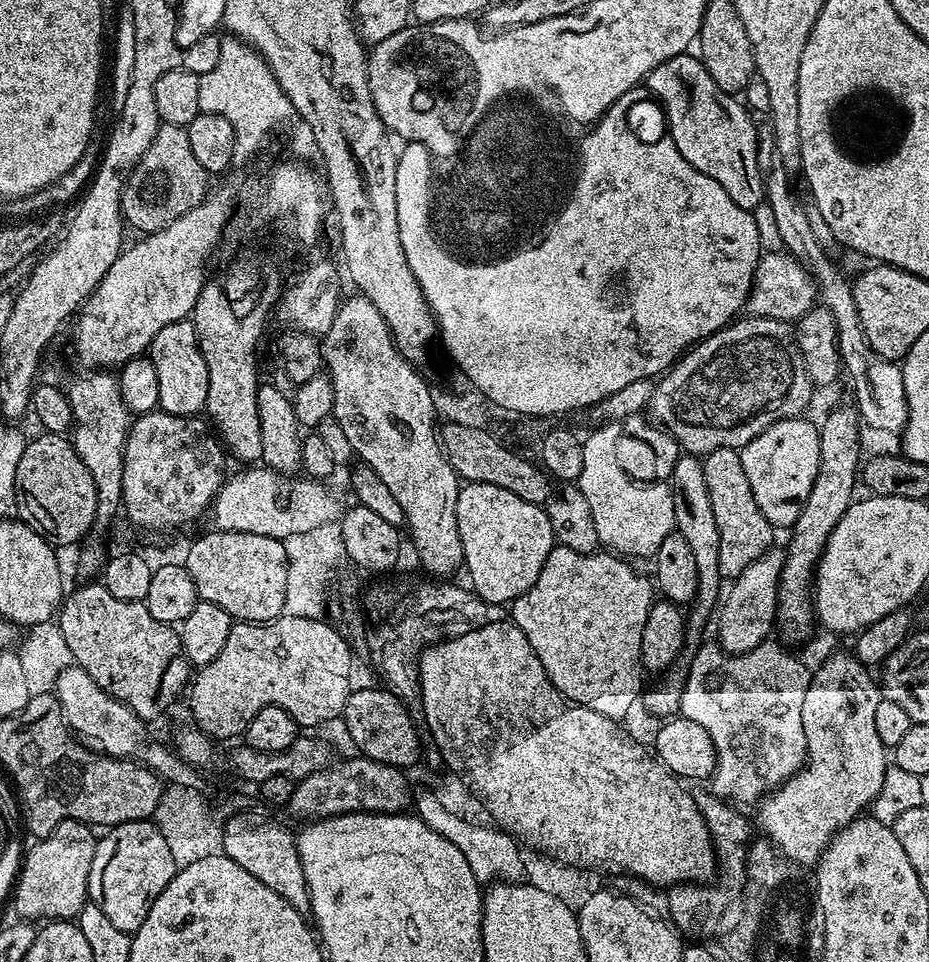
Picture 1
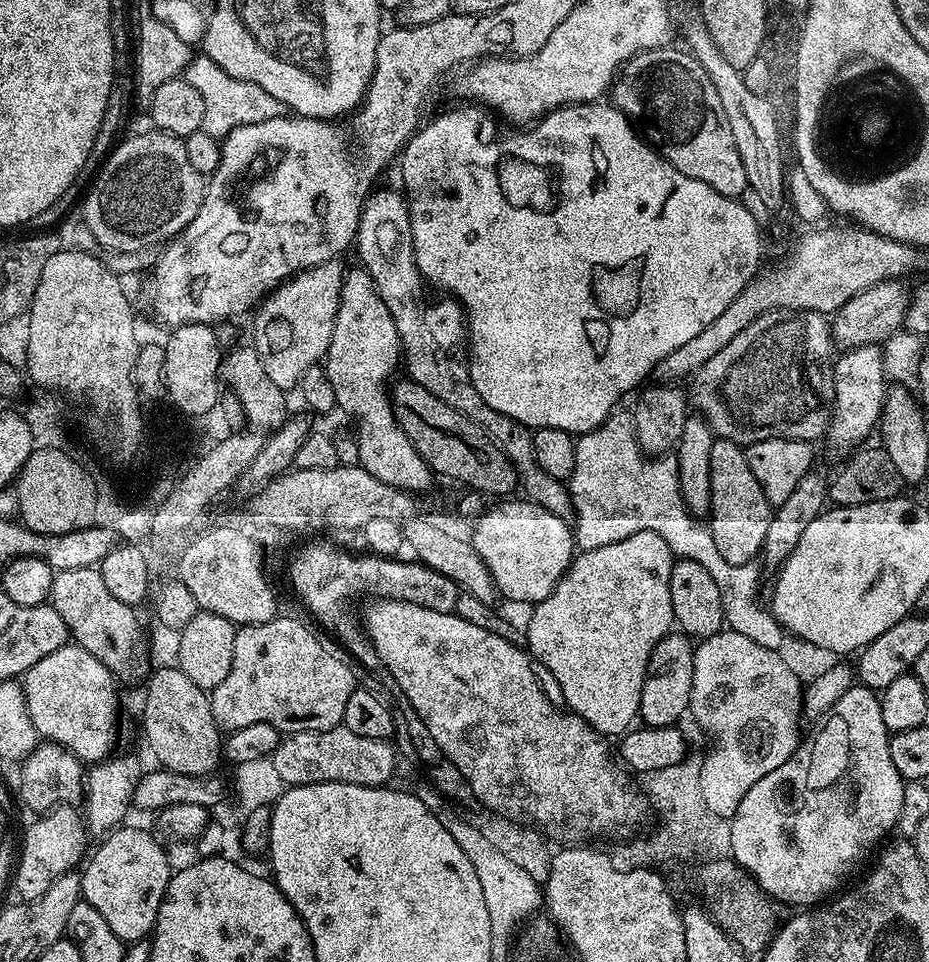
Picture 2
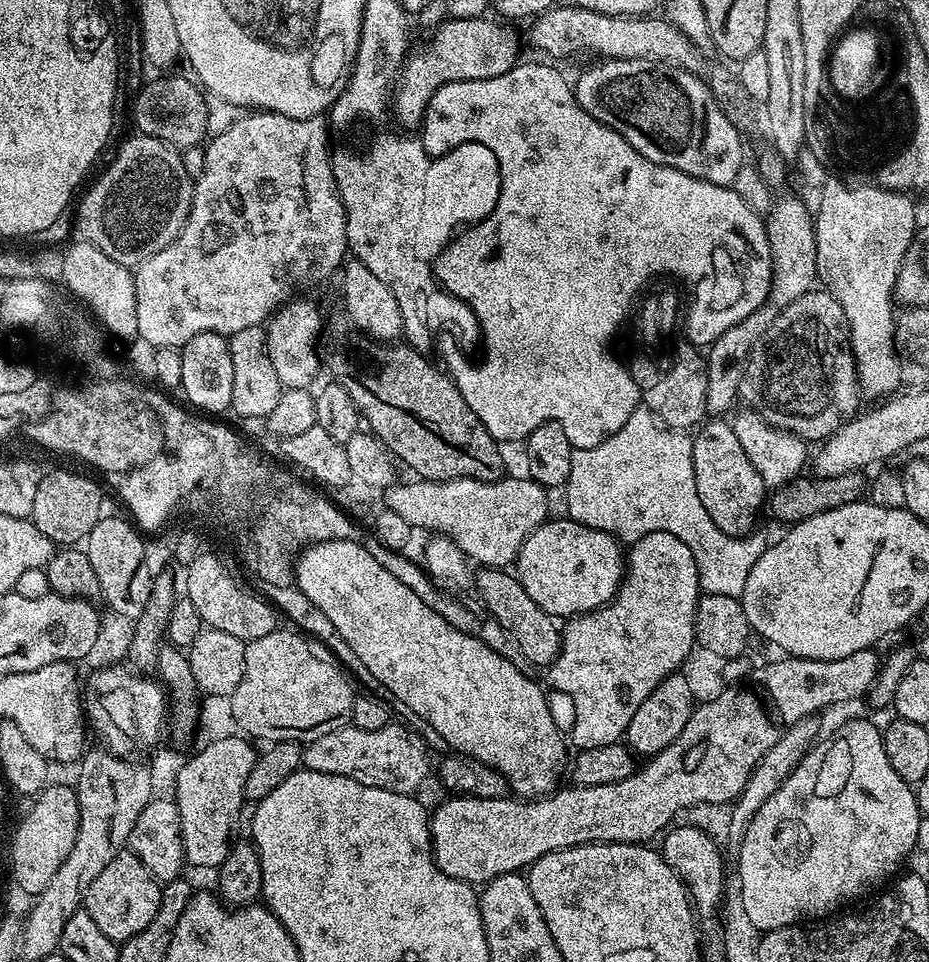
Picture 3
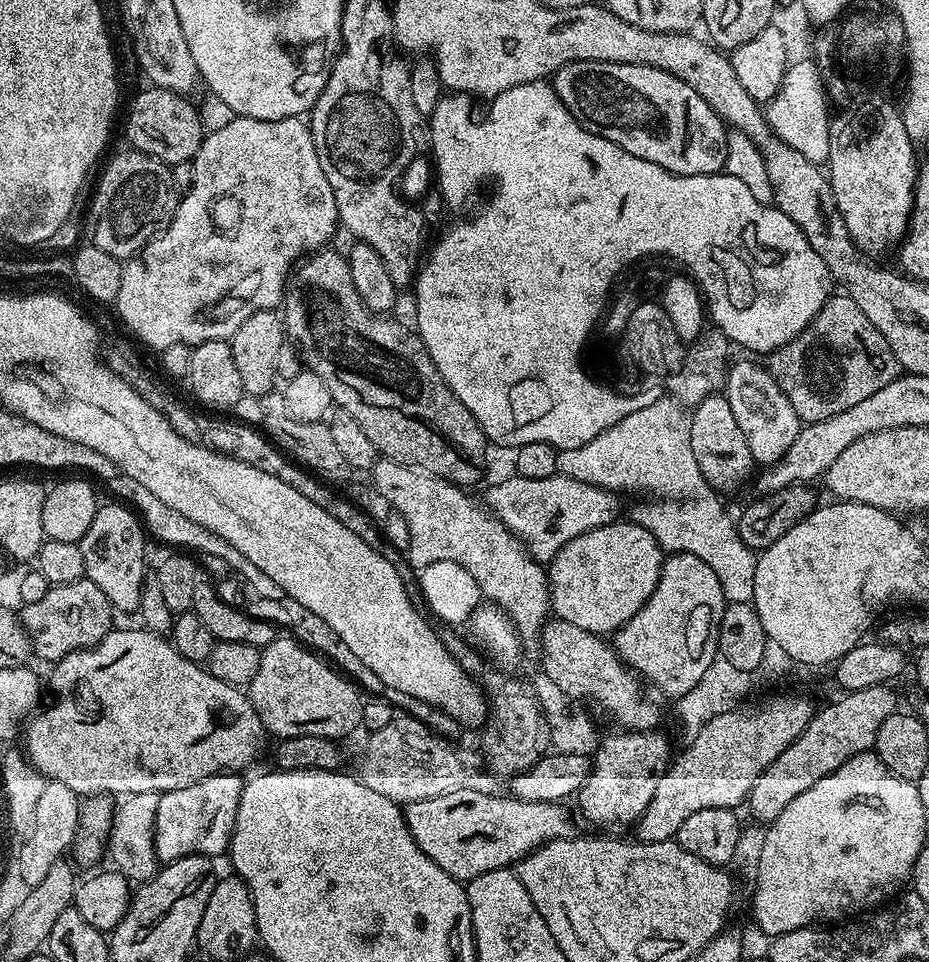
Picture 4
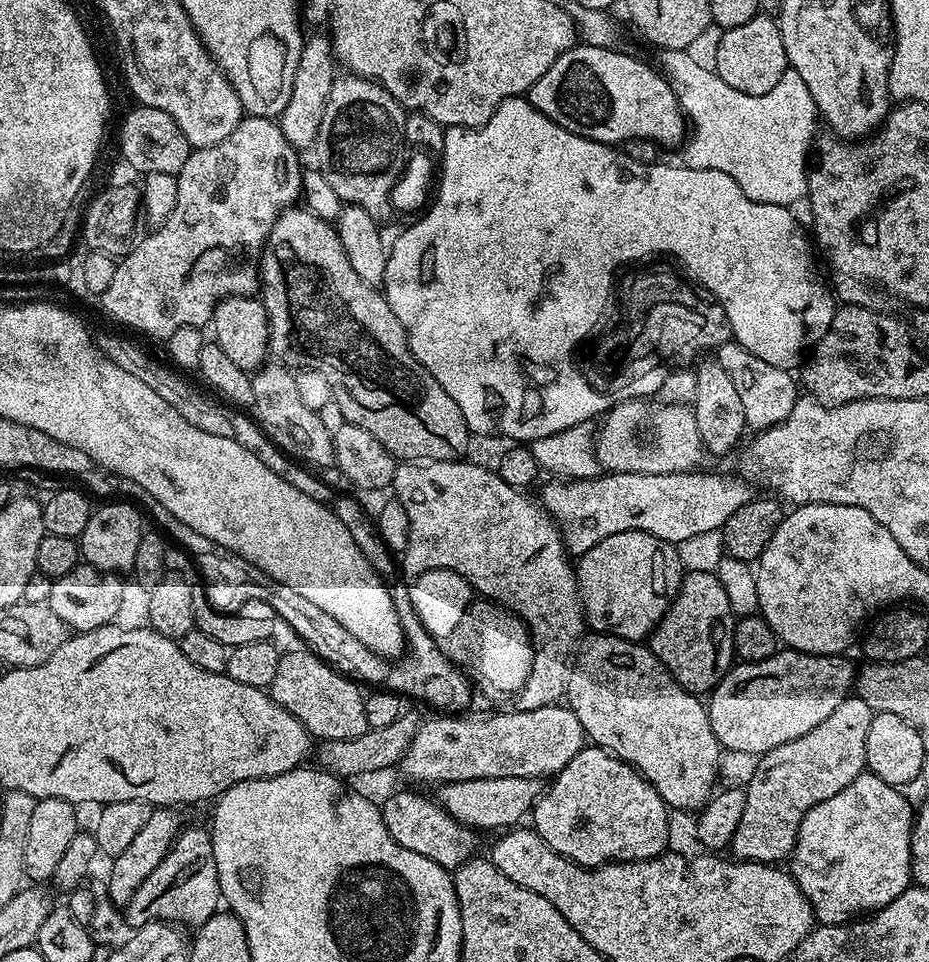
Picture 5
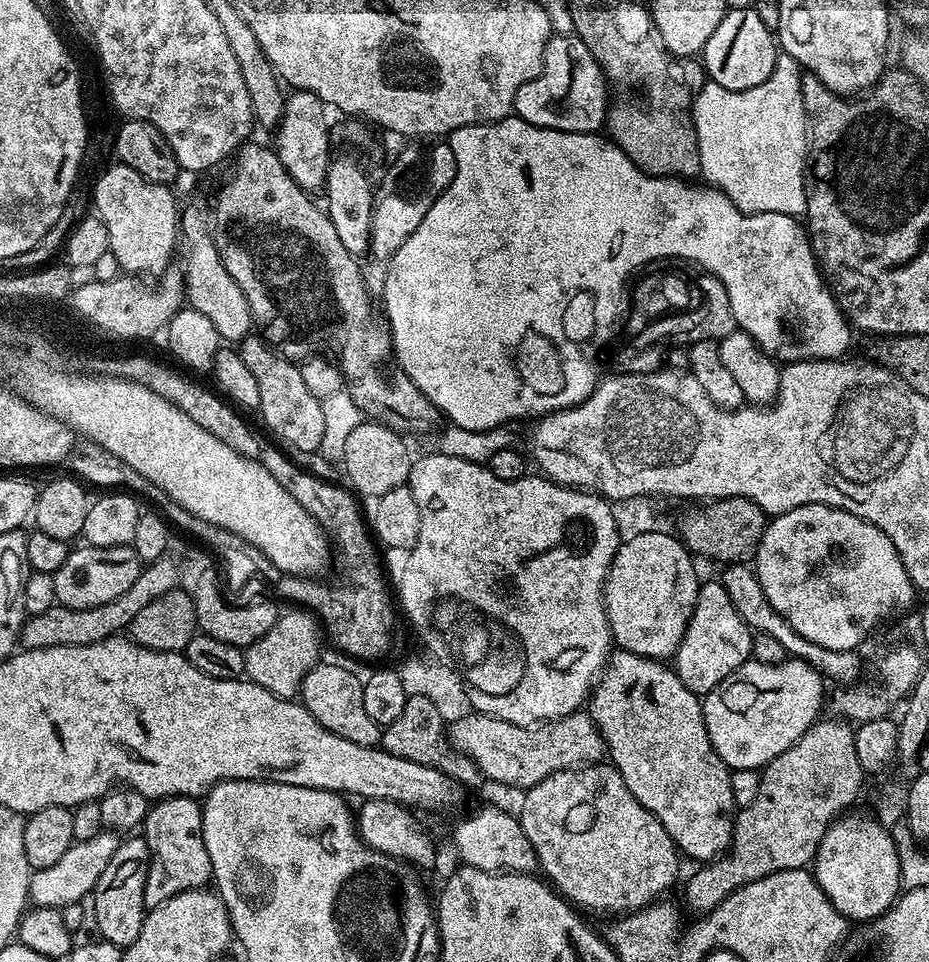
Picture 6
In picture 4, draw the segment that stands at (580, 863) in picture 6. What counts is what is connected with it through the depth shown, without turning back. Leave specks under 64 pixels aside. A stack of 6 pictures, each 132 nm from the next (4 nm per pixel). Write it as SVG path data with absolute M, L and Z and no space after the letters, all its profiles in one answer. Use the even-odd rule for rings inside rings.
M616 730L613 736L606 735L599 741L594 755L591 757L592 769L586 782L580 788L578 801L584 816L592 824L597 824L597 829L620 828L623 824L635 825L641 814L650 806L650 798L654 798L654 790L658 790L658 782L664 777L670 761L673 759L672 744L663 736L663 731L629 732Z

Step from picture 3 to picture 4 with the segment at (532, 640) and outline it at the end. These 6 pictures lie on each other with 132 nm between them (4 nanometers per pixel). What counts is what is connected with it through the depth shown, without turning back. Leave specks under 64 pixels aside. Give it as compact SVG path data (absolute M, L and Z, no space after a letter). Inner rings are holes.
M555 618L549 619L545 623L539 637L539 643L544 643L544 664L542 671L562 690L562 693L572 702L577 700L589 700L592 704L597 704L604 712L609 712L617 720L621 729L629 732L650 732L661 727L660 712L644 697L645 685L639 676L621 660L616 653L615 647L608 644L603 635L582 630L574 626L574 622L566 622Z

